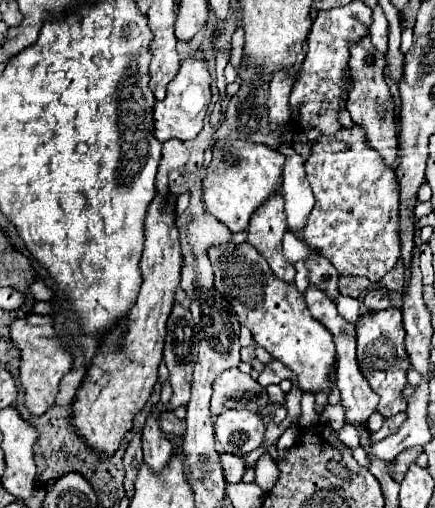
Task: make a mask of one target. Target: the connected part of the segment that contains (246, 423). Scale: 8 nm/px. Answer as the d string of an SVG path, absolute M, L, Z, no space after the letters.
M225 411L215 419L215 447L219 453L247 455L263 443L263 415L251 411Z

